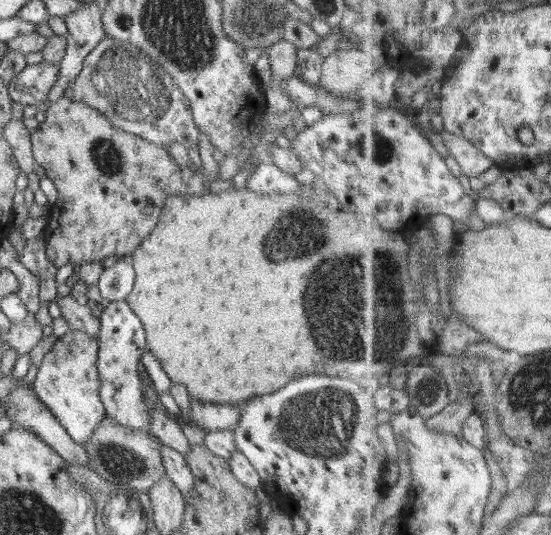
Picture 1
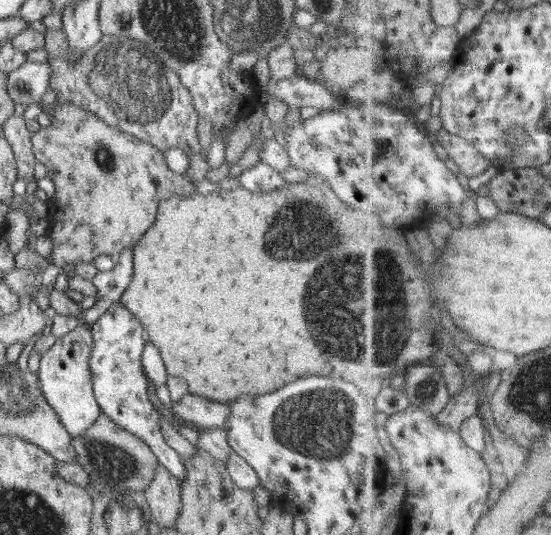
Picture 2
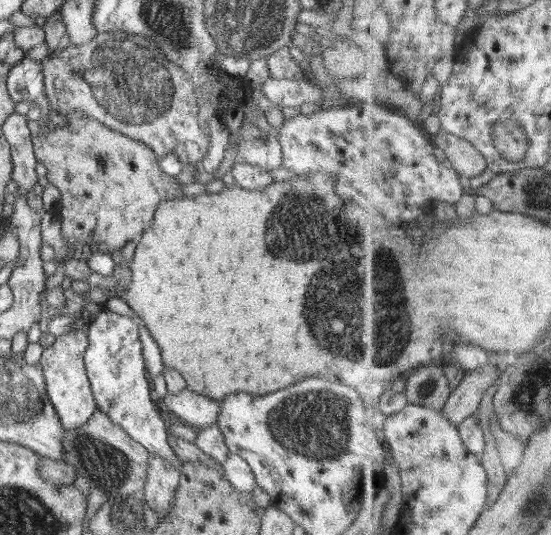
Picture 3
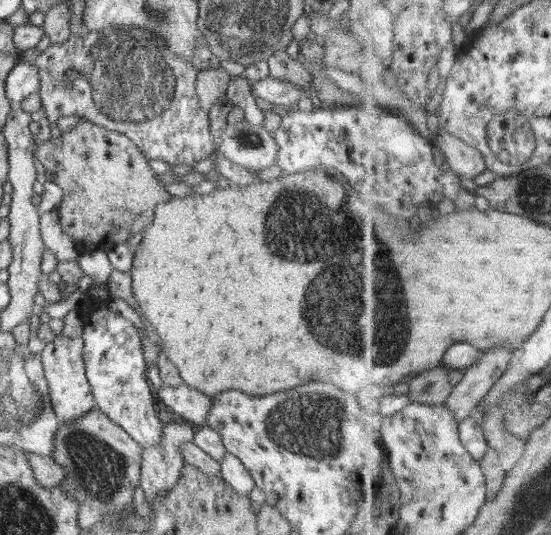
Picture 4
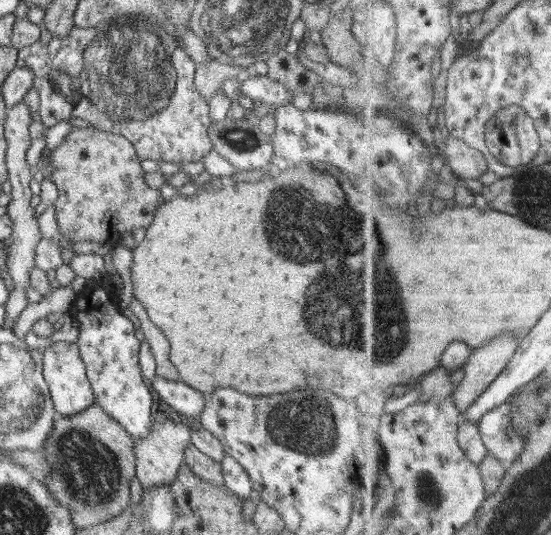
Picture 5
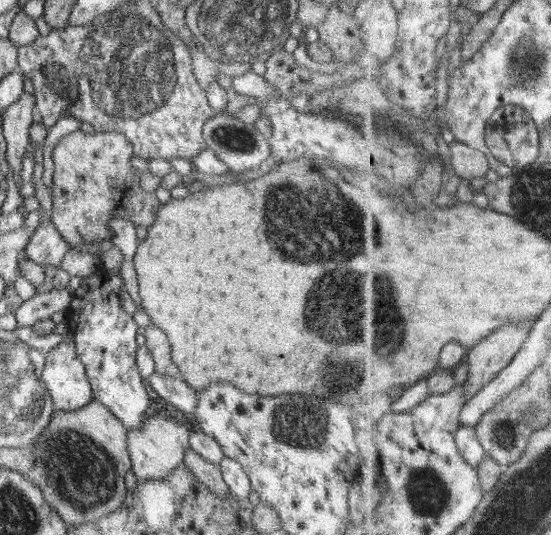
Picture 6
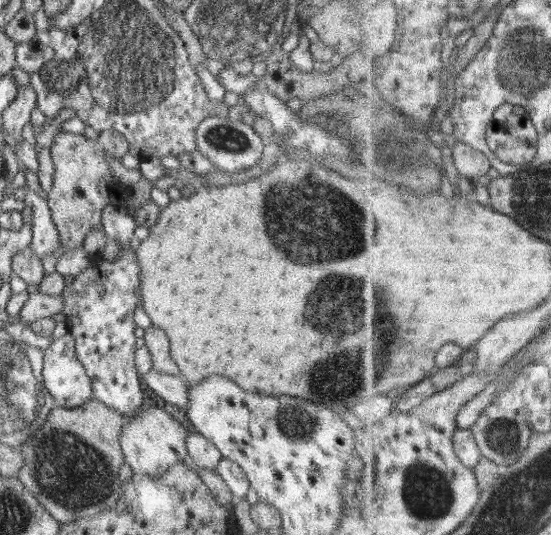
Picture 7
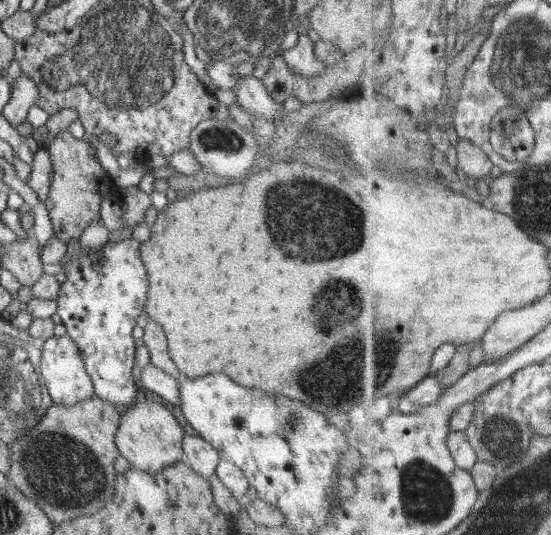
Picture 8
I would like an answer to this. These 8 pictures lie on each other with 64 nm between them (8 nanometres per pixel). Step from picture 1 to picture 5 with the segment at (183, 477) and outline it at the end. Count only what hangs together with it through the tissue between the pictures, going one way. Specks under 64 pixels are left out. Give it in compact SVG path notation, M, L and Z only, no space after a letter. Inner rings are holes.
M98 289L92 300L86 302L84 312L76 308L76 318L80 323L78 342L79 354L84 362L86 376L91 384L95 396L95 404L102 407L106 414L109 414L118 424L130 434L133 439L146 439L152 429L152 395L150 388L142 378L142 370L139 364L140 340L136 338L134 324L122 314L120 307L121 298L106 290Z

